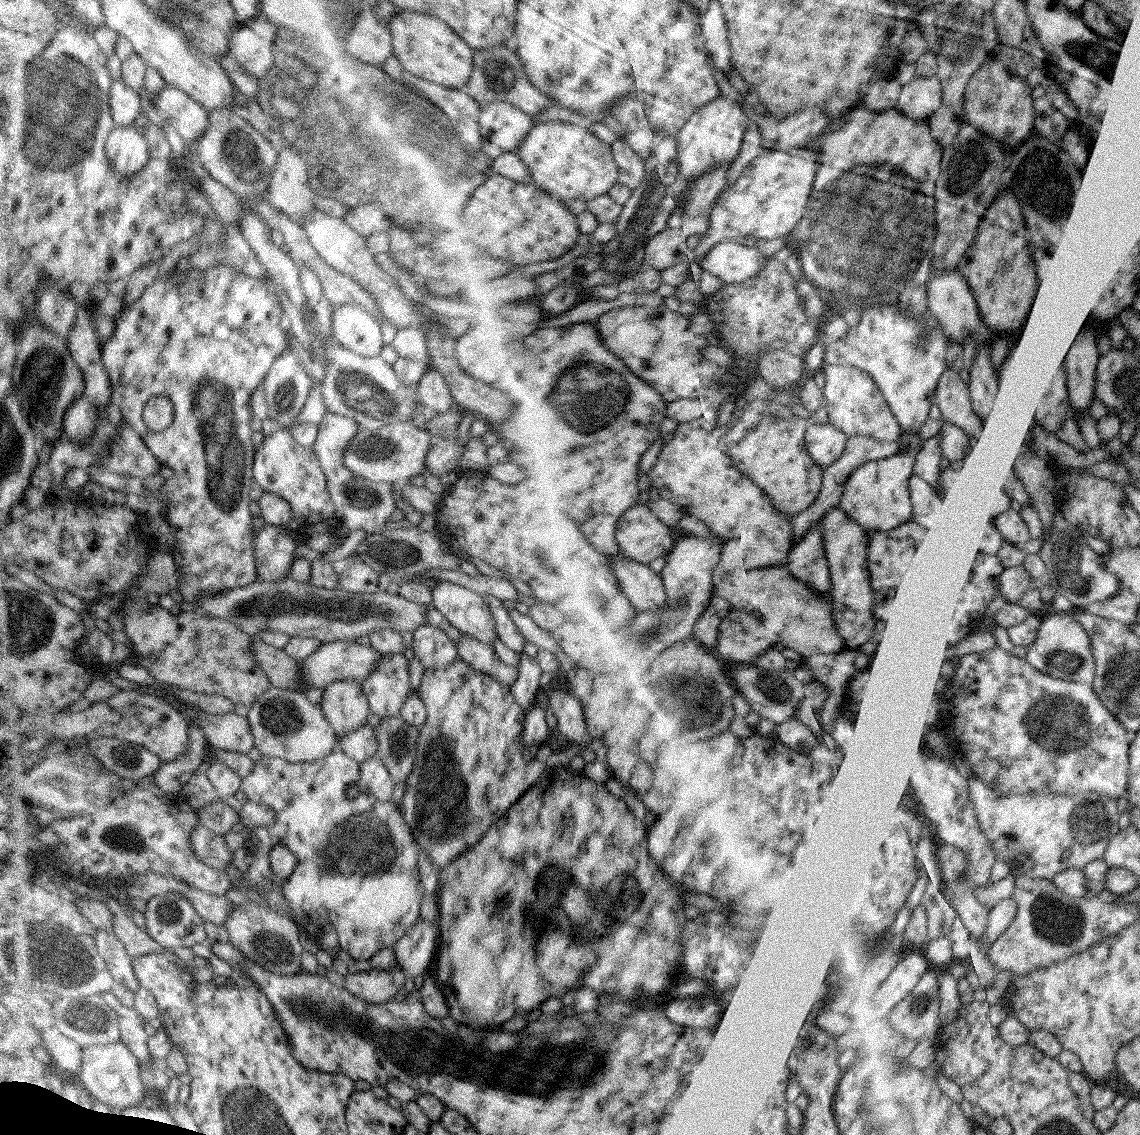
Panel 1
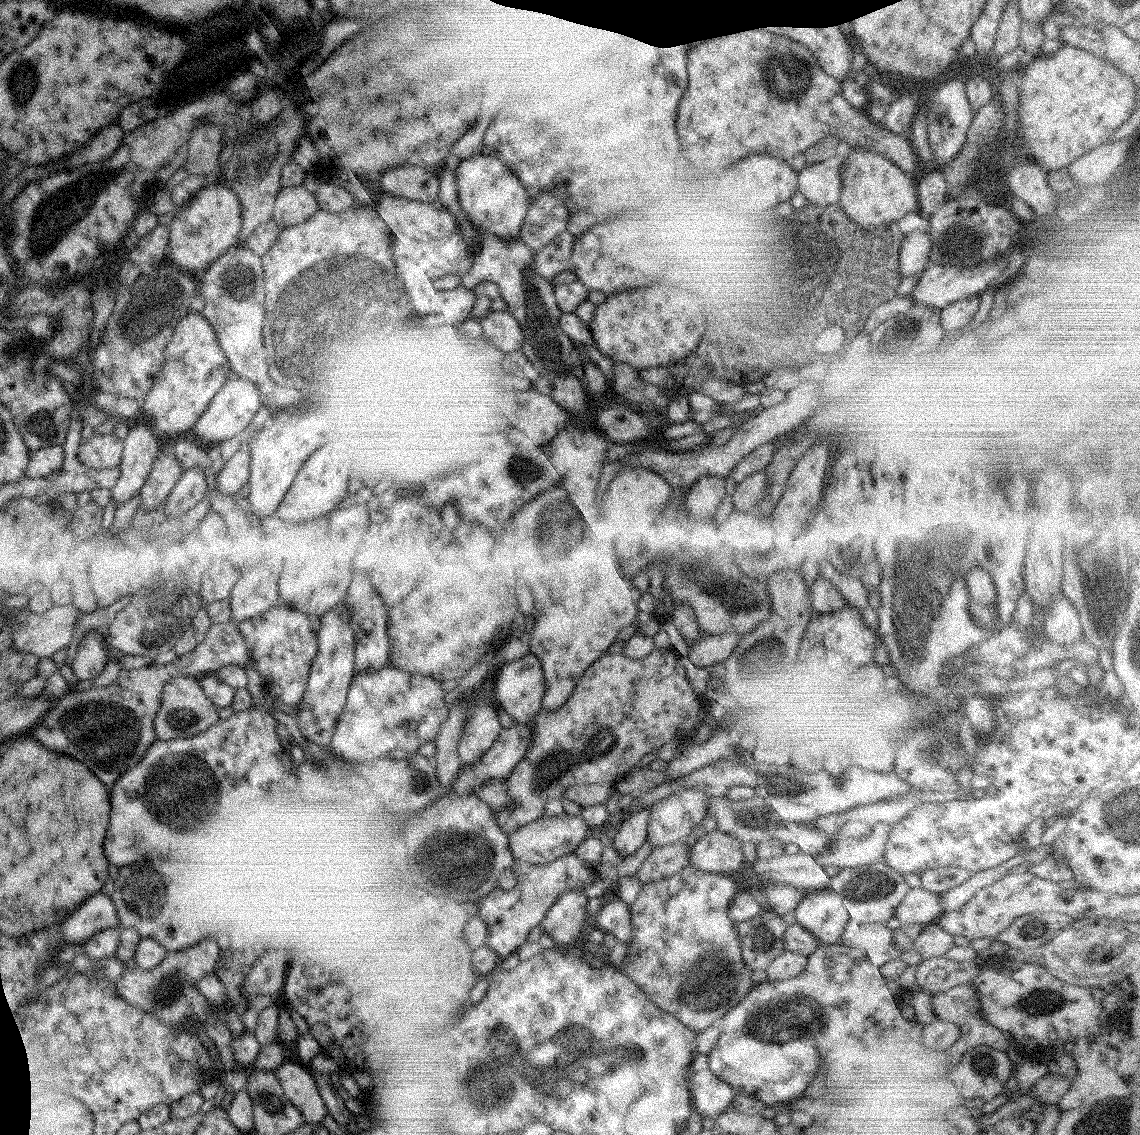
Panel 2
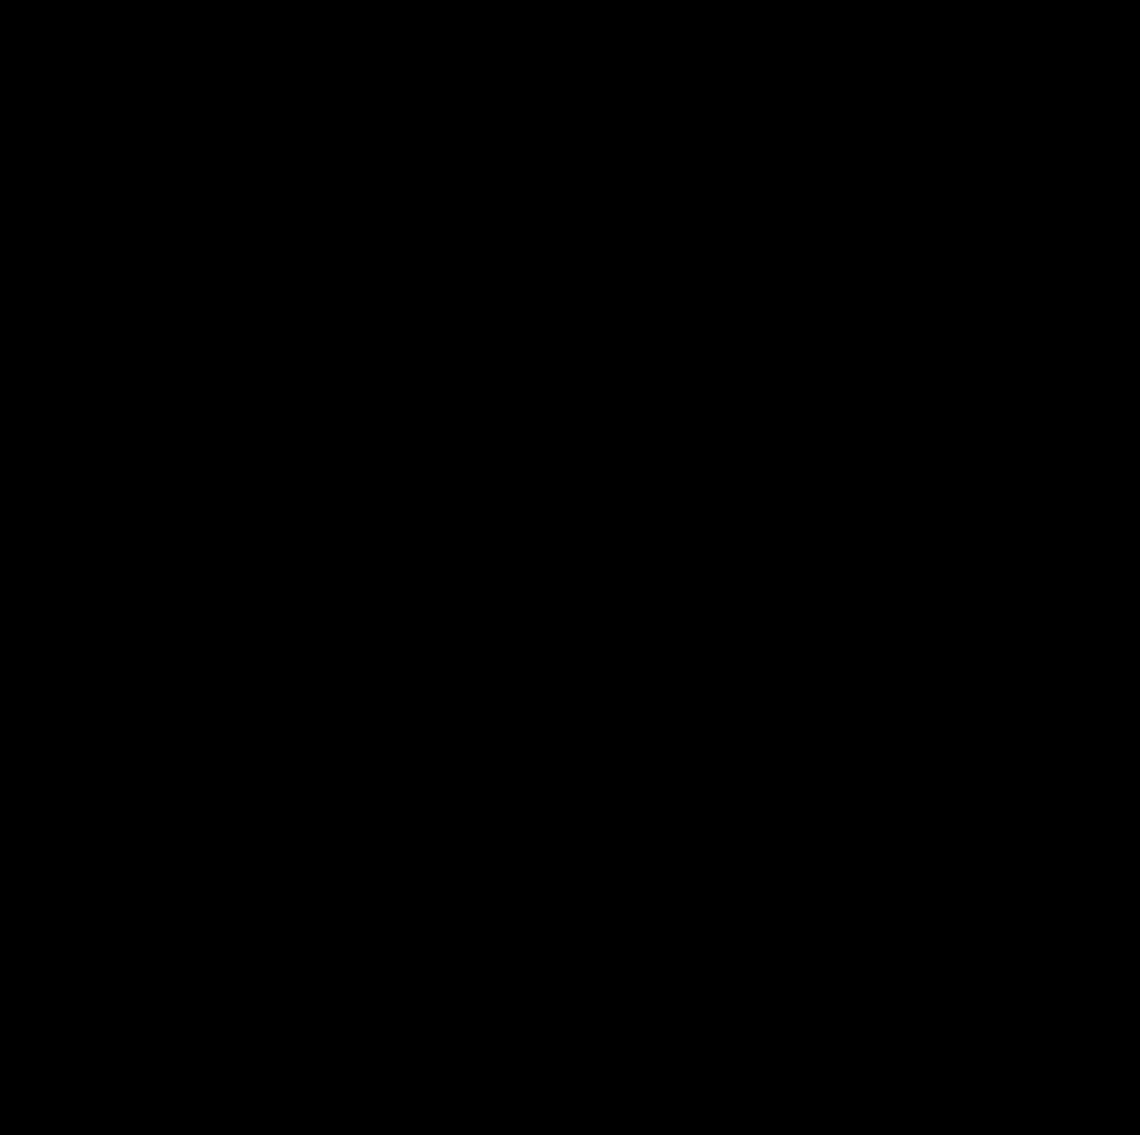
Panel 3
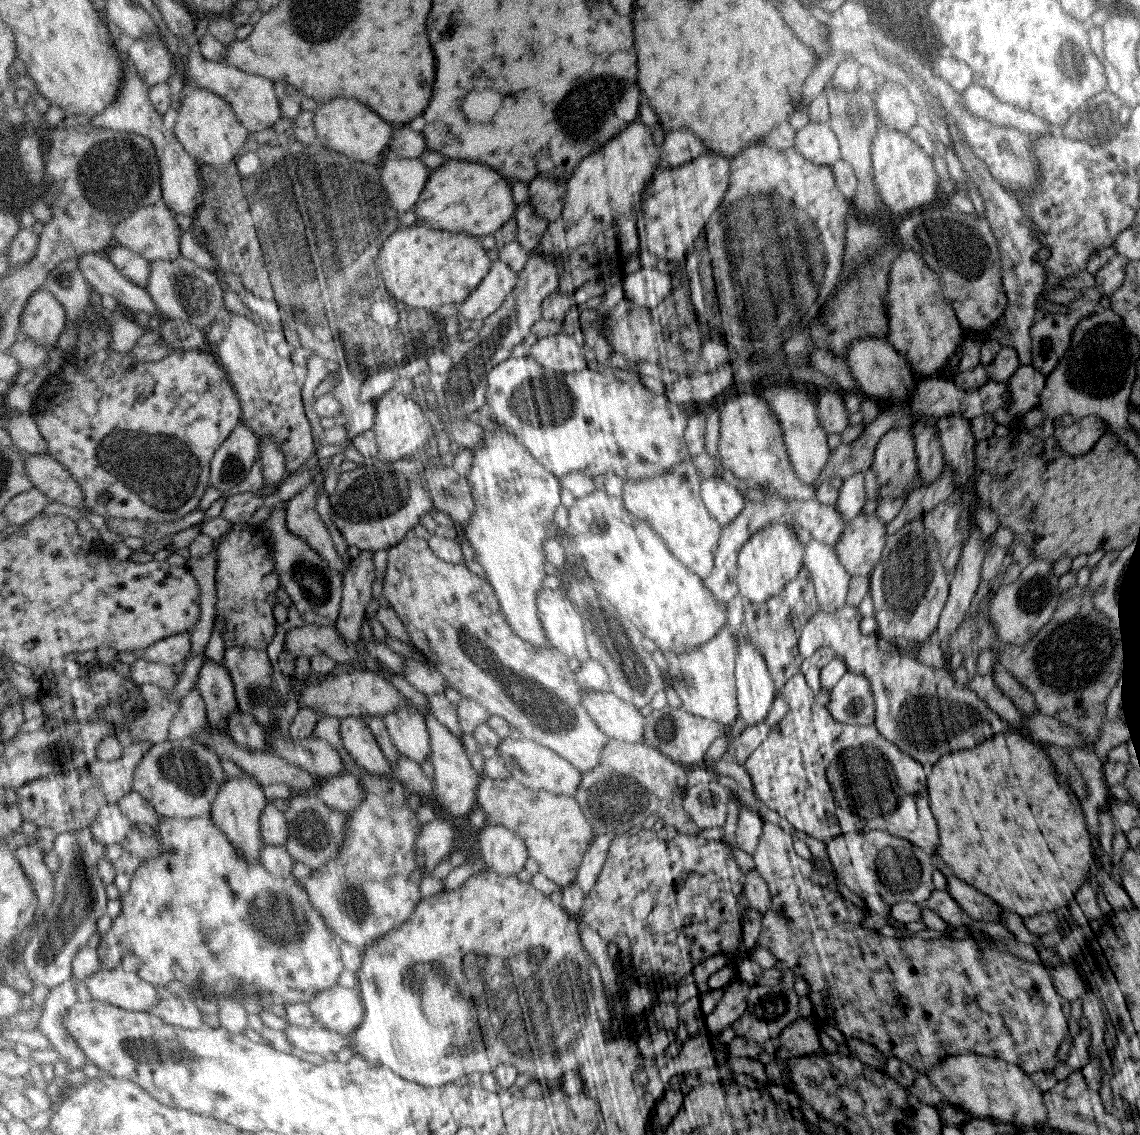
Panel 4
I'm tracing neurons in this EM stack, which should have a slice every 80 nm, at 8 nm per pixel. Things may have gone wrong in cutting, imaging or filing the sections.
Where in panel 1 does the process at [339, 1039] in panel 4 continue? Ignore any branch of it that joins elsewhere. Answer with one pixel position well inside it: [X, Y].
[375, 987]

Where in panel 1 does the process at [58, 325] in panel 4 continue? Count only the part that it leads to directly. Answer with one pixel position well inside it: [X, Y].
[127, 150]

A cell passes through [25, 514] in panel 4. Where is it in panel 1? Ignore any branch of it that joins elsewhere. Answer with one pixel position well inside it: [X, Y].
[80, 421]

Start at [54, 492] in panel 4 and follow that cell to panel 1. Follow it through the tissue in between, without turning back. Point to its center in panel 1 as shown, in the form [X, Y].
[82, 341]

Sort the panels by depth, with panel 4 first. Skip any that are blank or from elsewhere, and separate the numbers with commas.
4, 2, 1

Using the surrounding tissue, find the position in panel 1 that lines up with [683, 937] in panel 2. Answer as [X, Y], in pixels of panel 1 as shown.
[468, 747]

